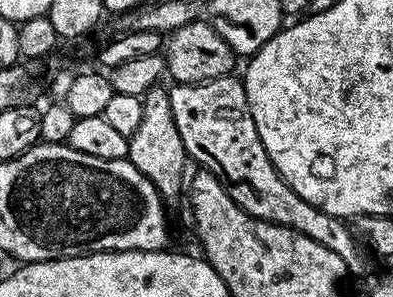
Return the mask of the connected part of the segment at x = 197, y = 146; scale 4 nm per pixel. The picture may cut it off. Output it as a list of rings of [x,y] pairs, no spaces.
[[[238,75],[213,78],[200,84],[175,84],[172,89],[169,97],[173,122],[177,124],[177,134],[181,134],[188,157],[202,171],[216,176],[241,210],[258,220],[297,230],[305,234],[305,238],[313,238],[313,242],[321,242],[325,250],[333,250],[333,254],[345,262],[348,273],[366,270],[364,249],[356,242],[350,227],[340,217],[325,214],[325,210],[305,202],[273,166],[257,134],[247,105],[245,86]]]

